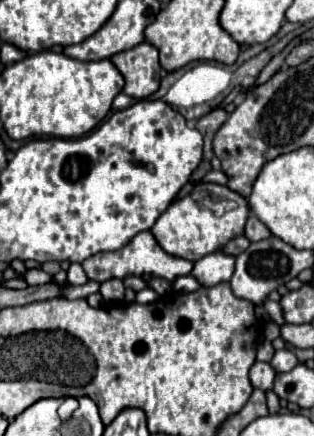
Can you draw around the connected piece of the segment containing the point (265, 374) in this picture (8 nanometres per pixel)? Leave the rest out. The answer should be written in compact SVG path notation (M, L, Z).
M256 362L250 368L250 382L252 382L254 388L260 388L260 390L268 392L274 386L274 378L276 378L276 372L266 362Z

